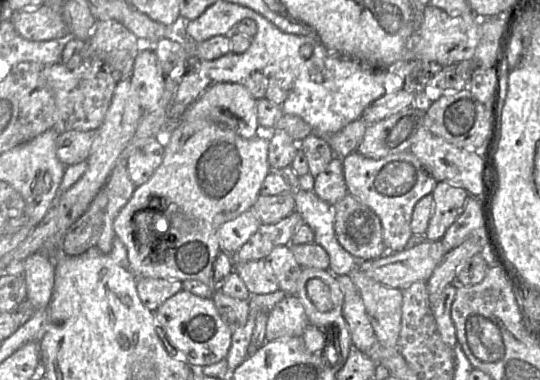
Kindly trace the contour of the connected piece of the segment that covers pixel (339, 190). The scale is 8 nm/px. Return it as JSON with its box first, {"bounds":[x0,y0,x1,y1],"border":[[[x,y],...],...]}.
{"bounds":[313,156,348,206],"border":[[[335,156],[327,168],[315,176],[313,191],[330,206],[334,206],[348,194],[342,158]]]}

